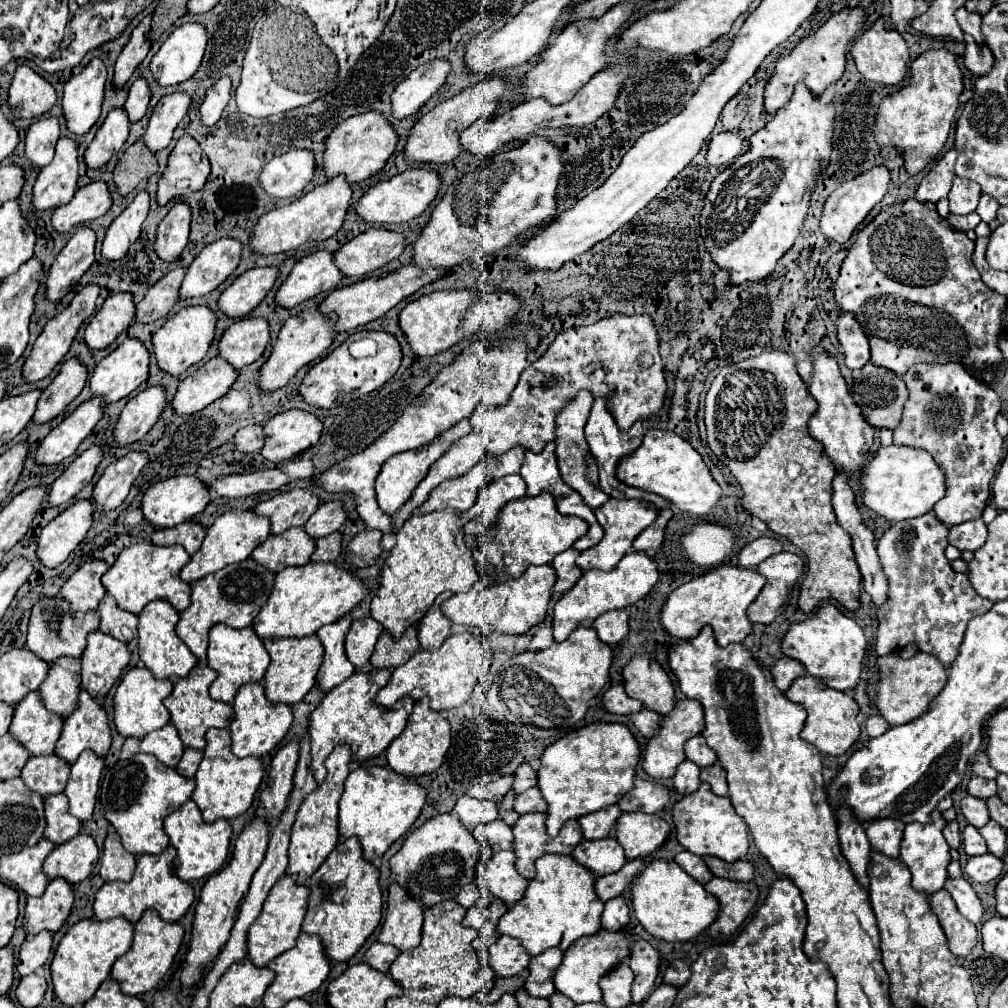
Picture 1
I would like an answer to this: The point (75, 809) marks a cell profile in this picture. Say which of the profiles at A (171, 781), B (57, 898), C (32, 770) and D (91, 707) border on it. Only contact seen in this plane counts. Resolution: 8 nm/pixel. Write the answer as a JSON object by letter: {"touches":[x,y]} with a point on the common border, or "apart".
{"A":{"touches":[98,789]},"B":"apart","C":{"touches":[67,779]},"D":{"touches":[85,751]}}

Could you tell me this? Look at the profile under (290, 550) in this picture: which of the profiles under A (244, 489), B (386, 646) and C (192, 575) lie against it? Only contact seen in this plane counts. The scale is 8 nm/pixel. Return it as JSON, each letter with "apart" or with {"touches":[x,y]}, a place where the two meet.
{"A":"apart","B":"apart","C":{"touches":[259,544]}}

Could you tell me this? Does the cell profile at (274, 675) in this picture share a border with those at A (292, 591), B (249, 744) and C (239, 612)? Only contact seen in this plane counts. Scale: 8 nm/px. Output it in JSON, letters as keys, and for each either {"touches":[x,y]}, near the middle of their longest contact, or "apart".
{"A":{"touches":[288,637]},"B":{"touches":[269,700]},"C":"apart"}

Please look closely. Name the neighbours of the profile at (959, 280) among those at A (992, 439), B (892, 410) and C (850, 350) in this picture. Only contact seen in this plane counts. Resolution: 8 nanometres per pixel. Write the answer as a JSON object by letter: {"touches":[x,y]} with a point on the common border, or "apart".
{"A":{"touches":[941,363]},"B":{"touches":[886,368]},"C":{"touches":[862,329]}}

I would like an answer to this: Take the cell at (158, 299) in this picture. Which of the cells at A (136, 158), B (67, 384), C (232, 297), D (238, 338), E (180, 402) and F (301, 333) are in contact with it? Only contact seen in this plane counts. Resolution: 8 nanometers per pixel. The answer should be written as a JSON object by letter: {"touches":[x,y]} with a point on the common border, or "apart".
{"A":"apart","B":"apart","C":"apart","D":"apart","E":"apart","F":"apart"}

